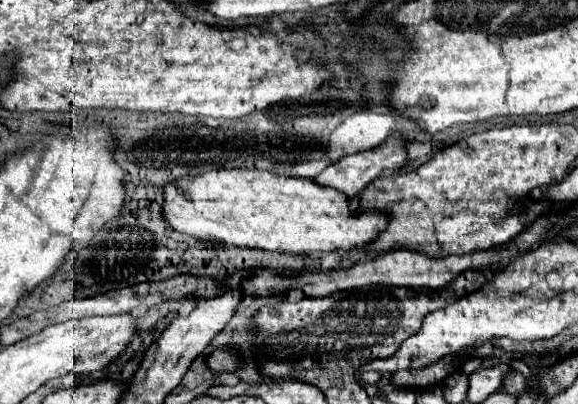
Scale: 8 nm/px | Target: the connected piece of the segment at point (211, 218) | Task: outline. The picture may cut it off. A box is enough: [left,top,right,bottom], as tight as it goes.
[162,169,386,253]

